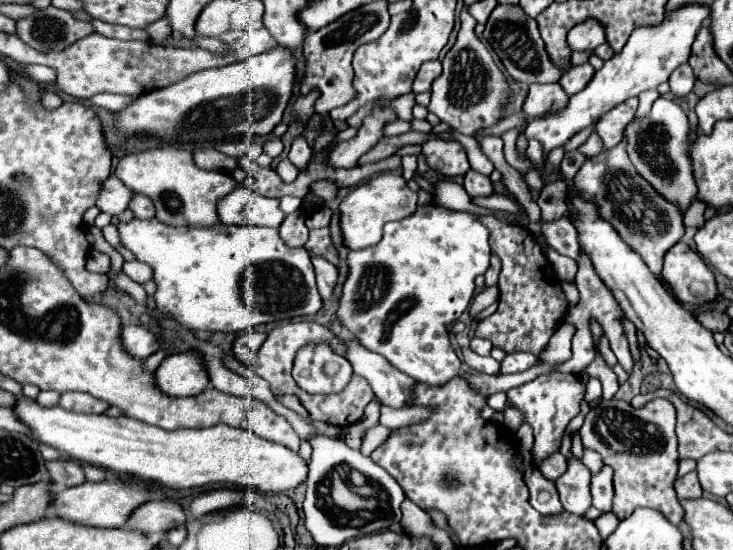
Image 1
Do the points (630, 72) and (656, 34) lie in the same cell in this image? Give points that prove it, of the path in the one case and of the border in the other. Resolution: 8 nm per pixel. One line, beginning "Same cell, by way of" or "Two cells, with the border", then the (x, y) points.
Same cell, by way of (632, 73)

